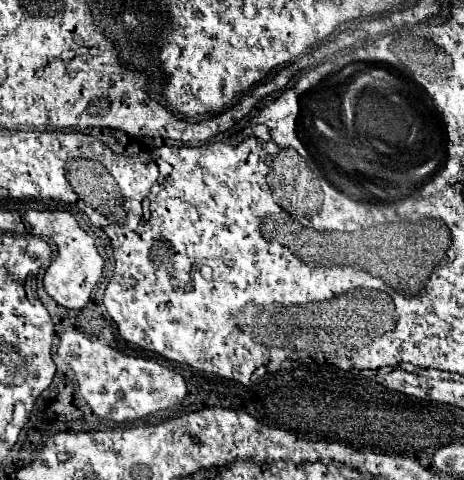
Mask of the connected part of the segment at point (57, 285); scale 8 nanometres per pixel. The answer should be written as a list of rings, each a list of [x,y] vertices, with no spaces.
[[[28,211],[24,219],[26,219],[30,233],[48,237],[56,245],[56,257],[52,259],[44,275],[46,293],[66,309],[82,309],[88,303],[90,293],[102,275],[104,261],[94,247],[94,239],[82,231],[82,227],[76,223],[76,219],[68,211],[42,211],[42,213]]]

